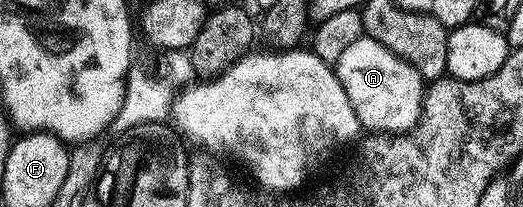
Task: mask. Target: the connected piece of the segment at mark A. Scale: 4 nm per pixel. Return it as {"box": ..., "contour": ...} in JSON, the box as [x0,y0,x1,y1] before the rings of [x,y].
{"box":[334,37,426,136],"contour":[[[362,37],[343,50],[334,64],[334,70],[365,132],[394,136],[411,131],[420,122],[426,80],[416,67],[390,53],[386,45],[378,45],[378,41]]]}

